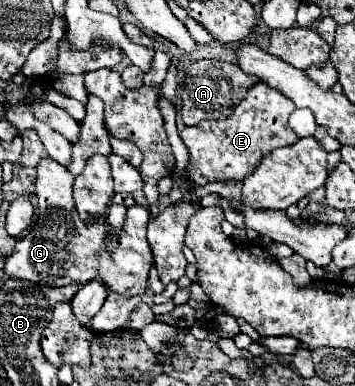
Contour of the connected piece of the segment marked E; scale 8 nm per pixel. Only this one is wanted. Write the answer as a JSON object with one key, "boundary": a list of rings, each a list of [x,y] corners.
{"boundary":[[[257,82],[247,90],[245,100],[235,108],[229,118],[223,120],[205,120],[197,126],[185,126],[179,134],[189,148],[189,178],[195,184],[207,182],[227,182],[227,180],[243,180],[253,174],[257,164],[265,154],[273,148],[295,144],[299,138],[289,128],[287,120],[293,112],[293,102],[281,92],[269,88],[263,82]]]}

